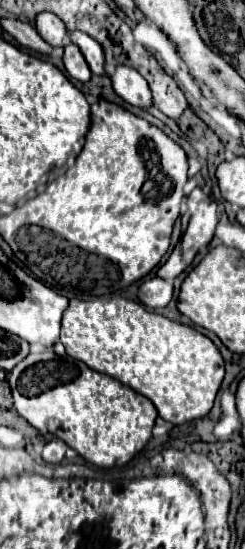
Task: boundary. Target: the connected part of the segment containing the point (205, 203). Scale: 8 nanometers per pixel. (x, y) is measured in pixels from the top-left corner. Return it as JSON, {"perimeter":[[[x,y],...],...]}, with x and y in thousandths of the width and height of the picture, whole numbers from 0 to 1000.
{"perimeter":[[[796,342],[771,353],[763,375],[767,383],[739,397],[771,397],[771,408],[739,430],[722,463],[731,470],[682,470],[673,485],[641,492],[641,503],[665,510],[722,506],[788,477],[804,455],[861,441],[886,412],[886,372],[845,353],[829,353],[820,342]]]}

